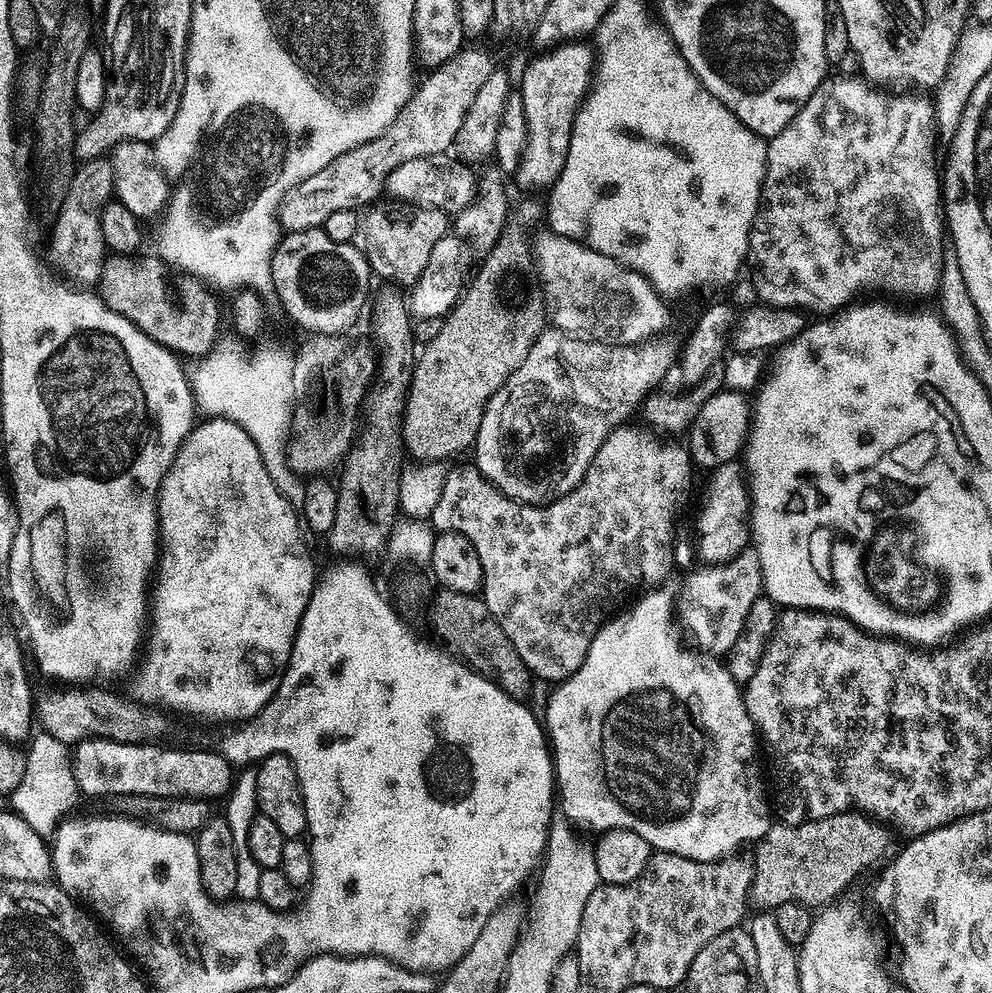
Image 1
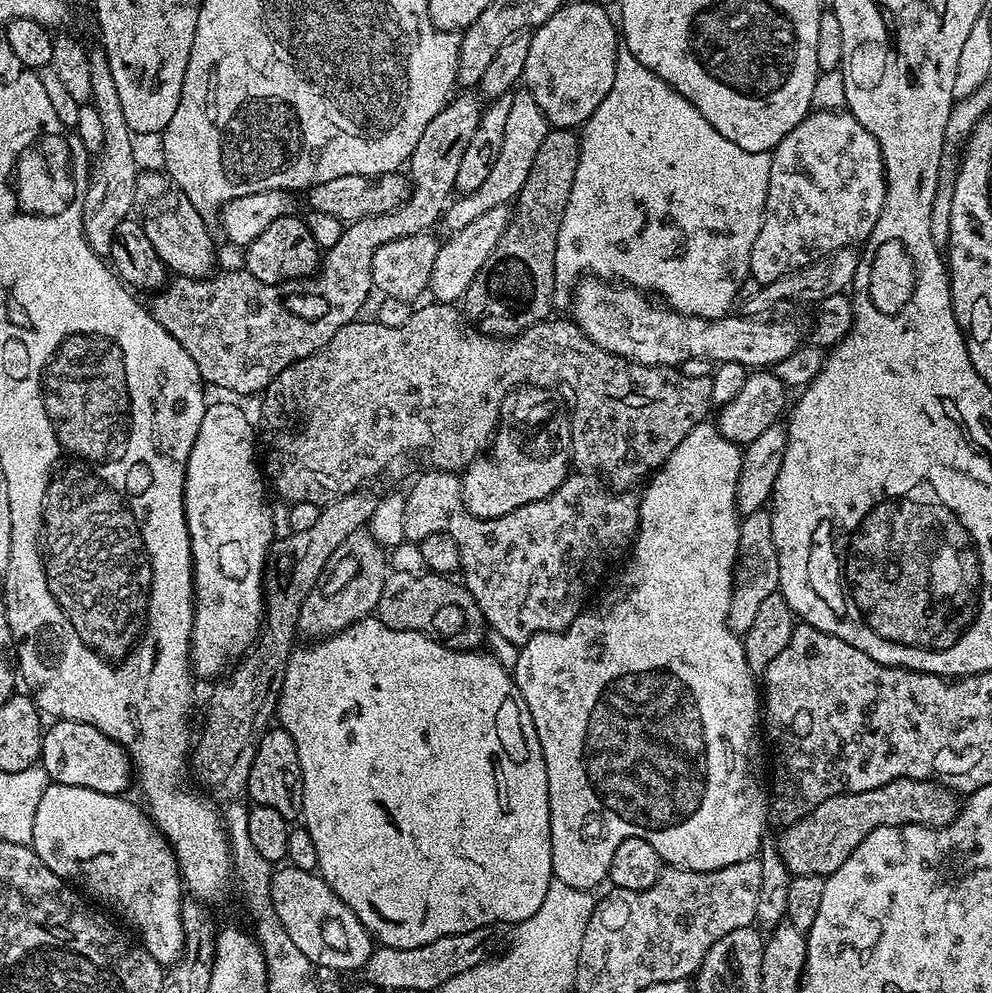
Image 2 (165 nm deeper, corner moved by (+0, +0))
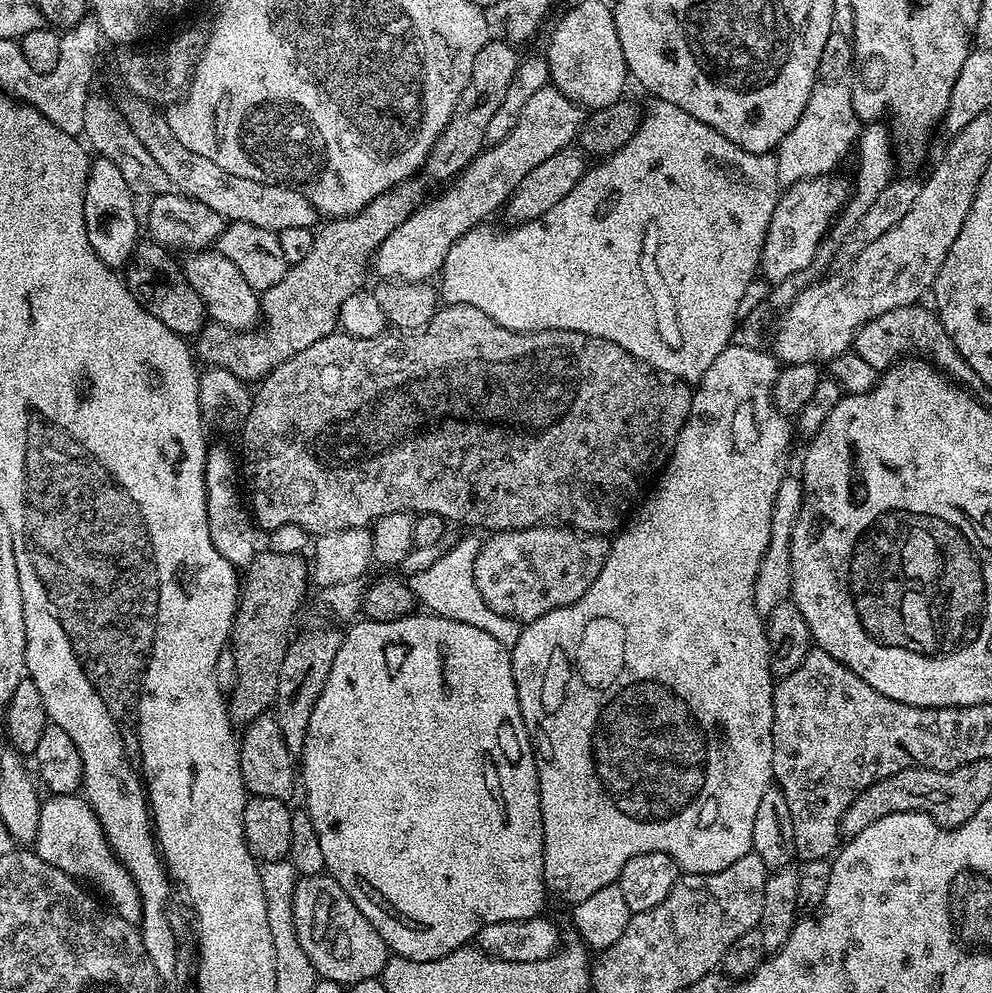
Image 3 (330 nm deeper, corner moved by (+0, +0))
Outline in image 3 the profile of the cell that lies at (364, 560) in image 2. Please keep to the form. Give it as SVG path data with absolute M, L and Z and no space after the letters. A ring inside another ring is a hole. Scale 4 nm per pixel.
M316 628L313 632L302 633L297 640L295 637L288 645L288 653L282 658L274 715L294 758L303 757L310 714L314 714L314 706L318 702L318 694L322 694L322 686L326 686L326 678L330 678L330 666L334 666L334 658L338 658L341 639L341 629Z

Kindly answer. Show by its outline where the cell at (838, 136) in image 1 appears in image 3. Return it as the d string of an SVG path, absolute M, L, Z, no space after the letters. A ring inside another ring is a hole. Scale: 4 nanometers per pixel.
M838 175L810 177L781 191L780 199L774 206L774 214L770 218L770 226L766 230L760 255L759 271L765 281L781 281L810 266L815 251L829 234L829 228L839 217L850 195L849 181L844 181Z

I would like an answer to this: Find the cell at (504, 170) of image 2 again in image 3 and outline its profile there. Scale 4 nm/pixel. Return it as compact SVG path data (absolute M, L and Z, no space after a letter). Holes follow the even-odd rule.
M549 86L537 90L530 97L530 102L526 102L522 114L518 114L518 122L514 122L514 130L510 130L506 138L480 151L445 187L449 188L437 200L417 207L406 222L402 222L402 226L394 229L380 243L374 257L374 272L376 268L380 278L388 282L408 280L418 284L431 281L443 269L446 254L450 254L450 248L458 242L458 238L485 223L491 212L499 208L501 211L520 187L522 178L526 178L534 166L542 166L546 158L558 154L558 150L569 147L575 141L585 115L585 109L566 98L566 94L557 88Z

